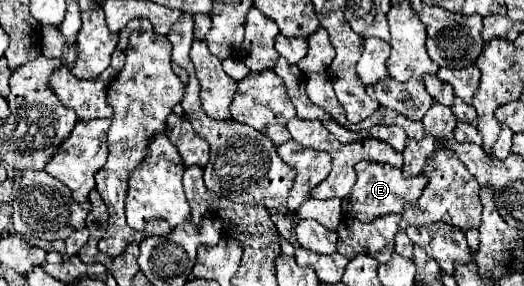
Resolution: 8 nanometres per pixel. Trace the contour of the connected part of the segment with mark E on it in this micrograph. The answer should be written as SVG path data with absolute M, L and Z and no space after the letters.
M359 162L355 164L357 172L357 182L351 190L349 196L343 198L341 210L347 218L355 218L359 222L371 222L373 218L391 214L391 212L403 212L403 204L407 200L417 200L423 192L423 184L427 184L427 178L415 176L415 178L405 178L401 170L391 168L387 164L375 164L375 162Z

